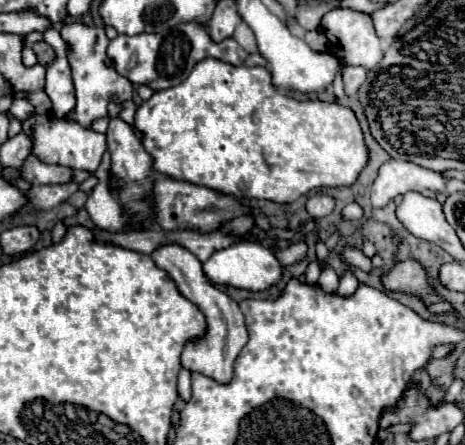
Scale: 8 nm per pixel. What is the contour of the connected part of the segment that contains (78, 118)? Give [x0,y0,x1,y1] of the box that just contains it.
[60,21,134,129]

